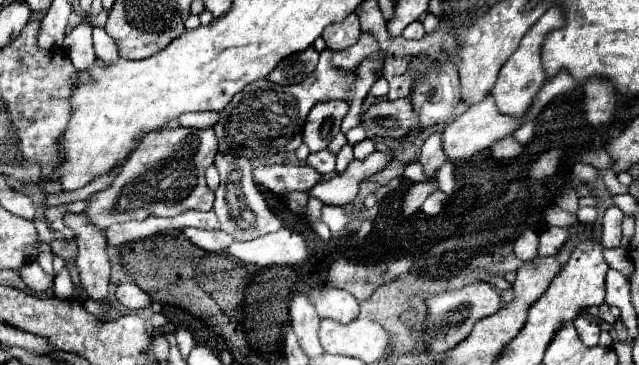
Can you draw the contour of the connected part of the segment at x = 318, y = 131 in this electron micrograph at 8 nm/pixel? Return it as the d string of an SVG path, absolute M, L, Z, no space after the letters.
M327 100L317 102L305 122L303 128L303 142L309 146L311 152L325 150L329 140L339 134L341 120L349 112L349 104L345 100Z

